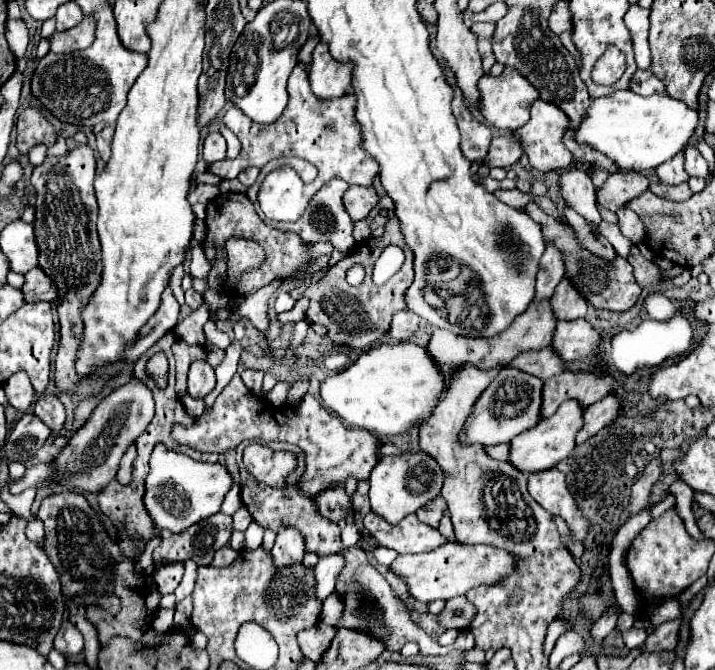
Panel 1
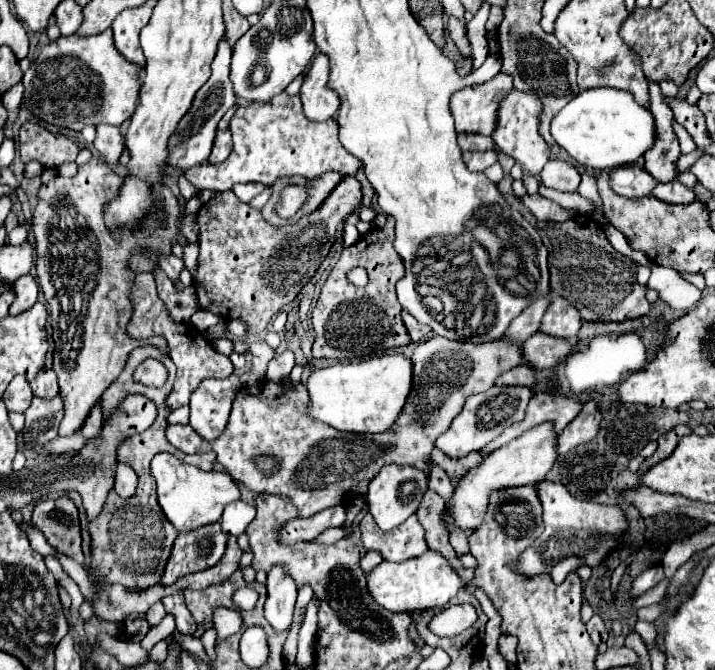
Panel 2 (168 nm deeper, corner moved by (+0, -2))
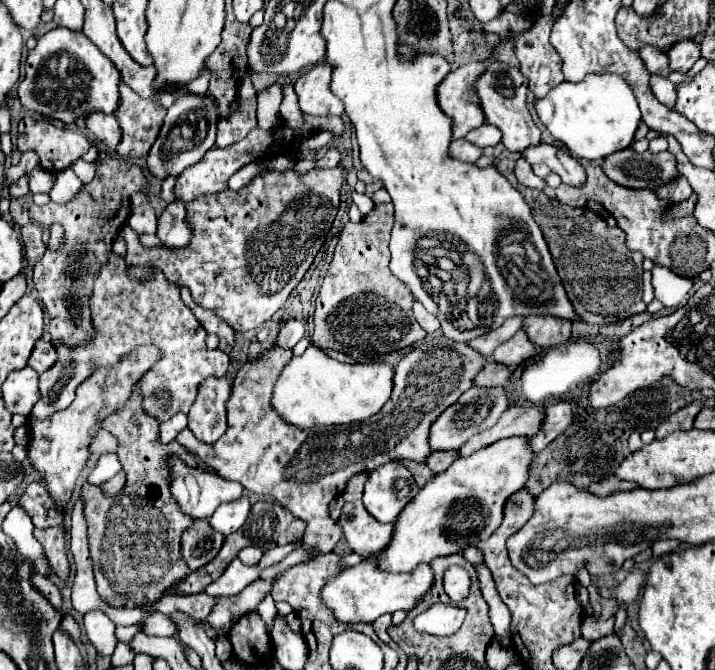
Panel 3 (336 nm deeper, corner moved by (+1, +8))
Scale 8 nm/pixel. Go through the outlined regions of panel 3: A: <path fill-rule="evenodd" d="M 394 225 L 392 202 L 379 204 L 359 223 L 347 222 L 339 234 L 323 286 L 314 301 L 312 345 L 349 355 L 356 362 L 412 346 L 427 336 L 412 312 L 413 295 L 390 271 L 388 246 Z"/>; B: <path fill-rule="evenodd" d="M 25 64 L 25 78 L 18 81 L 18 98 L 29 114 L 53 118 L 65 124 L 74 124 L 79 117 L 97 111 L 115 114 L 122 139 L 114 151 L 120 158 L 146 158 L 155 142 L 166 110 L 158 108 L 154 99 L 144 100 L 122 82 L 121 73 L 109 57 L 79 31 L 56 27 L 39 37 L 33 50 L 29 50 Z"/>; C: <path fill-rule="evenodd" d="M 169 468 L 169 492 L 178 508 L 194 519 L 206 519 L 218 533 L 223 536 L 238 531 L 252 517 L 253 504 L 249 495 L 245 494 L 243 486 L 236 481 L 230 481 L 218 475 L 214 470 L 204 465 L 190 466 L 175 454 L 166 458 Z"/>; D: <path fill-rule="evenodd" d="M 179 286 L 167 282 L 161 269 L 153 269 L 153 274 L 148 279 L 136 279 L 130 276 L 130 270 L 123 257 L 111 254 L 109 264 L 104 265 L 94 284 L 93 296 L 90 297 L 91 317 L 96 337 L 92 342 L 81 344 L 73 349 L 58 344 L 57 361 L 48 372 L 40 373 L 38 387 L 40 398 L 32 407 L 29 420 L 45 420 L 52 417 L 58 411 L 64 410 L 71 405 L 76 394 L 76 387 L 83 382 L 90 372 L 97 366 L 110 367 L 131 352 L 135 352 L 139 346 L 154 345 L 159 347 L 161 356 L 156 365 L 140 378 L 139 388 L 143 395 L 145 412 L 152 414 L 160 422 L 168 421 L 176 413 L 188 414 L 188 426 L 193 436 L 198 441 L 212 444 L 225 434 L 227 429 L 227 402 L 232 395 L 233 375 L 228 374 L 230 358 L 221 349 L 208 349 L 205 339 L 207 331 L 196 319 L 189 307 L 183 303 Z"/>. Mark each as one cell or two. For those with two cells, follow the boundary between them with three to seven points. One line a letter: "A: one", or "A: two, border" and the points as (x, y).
A: one
B: two, border (122, 82), (119, 85), (121, 102), (116, 113)
C: two, border (245, 494), (233, 500), (223, 502), (209, 519)
D: two, border (229, 374), (211, 375), (203, 380), (197, 388), (188, 414)

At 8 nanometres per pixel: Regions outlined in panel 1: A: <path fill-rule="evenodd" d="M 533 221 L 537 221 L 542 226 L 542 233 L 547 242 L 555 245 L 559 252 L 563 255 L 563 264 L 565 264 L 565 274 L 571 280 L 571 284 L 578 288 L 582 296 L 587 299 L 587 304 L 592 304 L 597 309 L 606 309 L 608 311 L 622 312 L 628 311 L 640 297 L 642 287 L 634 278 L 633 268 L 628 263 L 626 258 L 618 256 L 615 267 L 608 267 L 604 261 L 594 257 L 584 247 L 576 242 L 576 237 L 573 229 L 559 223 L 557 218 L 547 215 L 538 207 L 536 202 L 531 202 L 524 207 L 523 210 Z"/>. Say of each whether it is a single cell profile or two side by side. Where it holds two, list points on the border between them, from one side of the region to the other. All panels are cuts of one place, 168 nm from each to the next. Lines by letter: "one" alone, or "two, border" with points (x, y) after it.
A: one

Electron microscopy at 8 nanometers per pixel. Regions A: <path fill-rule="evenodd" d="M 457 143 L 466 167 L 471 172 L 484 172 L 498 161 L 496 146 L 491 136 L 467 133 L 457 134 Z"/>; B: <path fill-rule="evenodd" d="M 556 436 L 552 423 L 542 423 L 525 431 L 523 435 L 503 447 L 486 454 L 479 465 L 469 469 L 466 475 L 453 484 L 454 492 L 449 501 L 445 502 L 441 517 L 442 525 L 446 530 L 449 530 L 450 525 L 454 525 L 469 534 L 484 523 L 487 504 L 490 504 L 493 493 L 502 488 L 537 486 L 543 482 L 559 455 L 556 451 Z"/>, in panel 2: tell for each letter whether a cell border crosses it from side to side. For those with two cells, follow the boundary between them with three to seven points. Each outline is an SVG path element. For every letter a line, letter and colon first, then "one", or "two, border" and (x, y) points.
A: two, border (494, 150), (478, 150), (463, 152)
B: one

